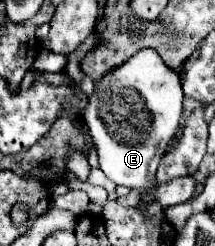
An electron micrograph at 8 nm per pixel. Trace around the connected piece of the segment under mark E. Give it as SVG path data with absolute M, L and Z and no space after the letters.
M143 49L141 53L135 53L125 65L113 69L105 81L95 83L95 93L89 99L89 105L85 107L83 121L91 129L91 137L99 155L99 167L101 171L117 185L125 187L137 187L141 191L141 201L149 203L153 201L153 195L149 193L151 187L155 187L155 171L159 167L159 161L167 153L169 143L175 139L175 133L179 129L179 121L183 115L183 89L181 79L177 71L169 69L157 51Z

